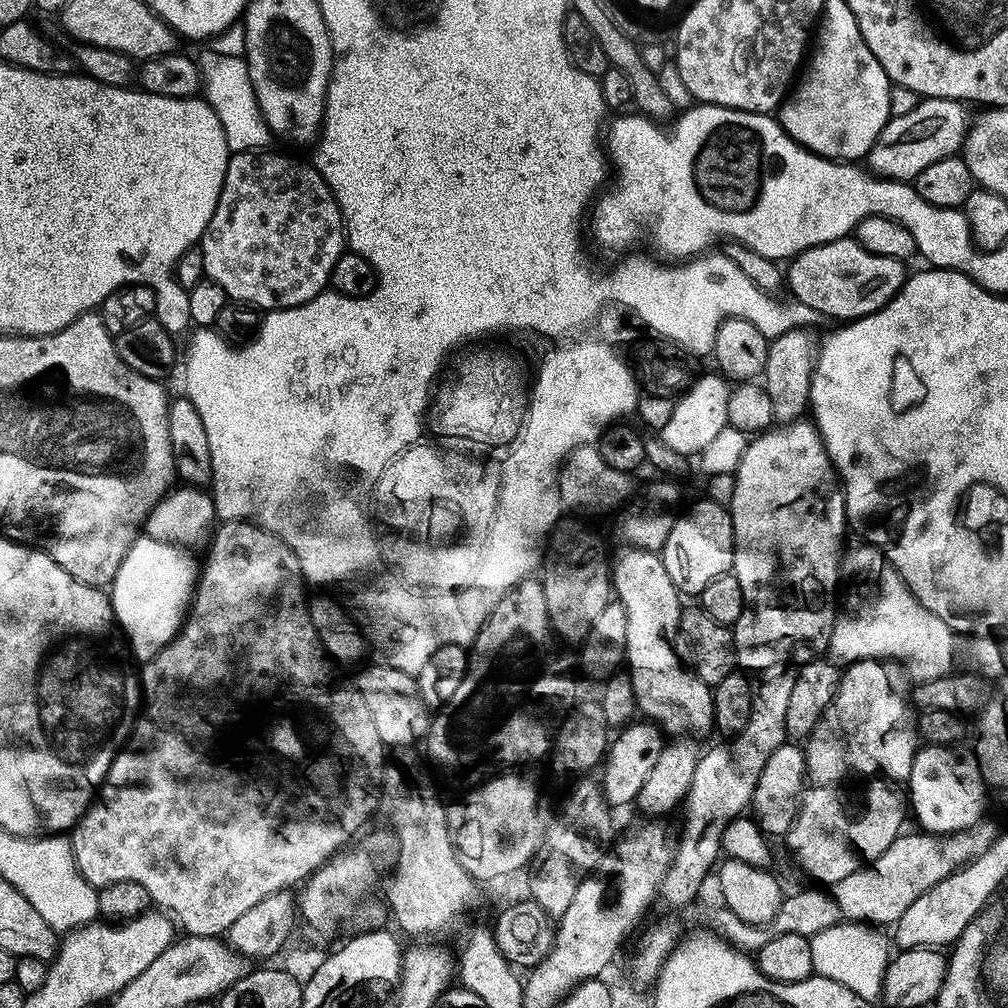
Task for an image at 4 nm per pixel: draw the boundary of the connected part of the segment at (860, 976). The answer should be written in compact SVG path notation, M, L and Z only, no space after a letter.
M845 922L830 926L830 930L822 930L817 936L811 937L814 966L816 967L815 975L825 976L850 990L854 990L854 994L858 994L864 1000L879 1001L884 990L884 975L890 959L888 944L880 932L883 931L863 922Z

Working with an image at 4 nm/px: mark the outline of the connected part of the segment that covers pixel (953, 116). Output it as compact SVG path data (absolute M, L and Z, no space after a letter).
M929 96L927 98L920 98L917 104L912 110L906 111L906 114L898 114L897 116L892 116L886 122L886 126L878 134L875 144L868 152L866 157L866 164L869 169L877 176L883 176L885 180L903 180L905 182L915 181L918 174L922 174L922 170L926 170L926 166L930 166L930 162L938 162L938 158L946 158L947 156L955 156L961 151L960 147L964 144L964 135L968 132L968 112L963 103L959 100L943 100L942 98L934 98Z

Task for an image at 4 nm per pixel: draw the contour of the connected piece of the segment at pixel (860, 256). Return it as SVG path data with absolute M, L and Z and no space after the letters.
M852 238L831 240L828 244L819 244L817 248L807 248L791 261L792 269L786 272L786 284L808 308L816 312L825 312L828 316L837 316L840 322L851 322L871 312L878 312L904 286L906 271L895 256L879 256L868 251L863 244Z

